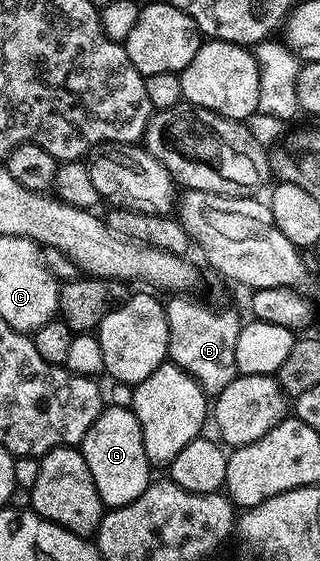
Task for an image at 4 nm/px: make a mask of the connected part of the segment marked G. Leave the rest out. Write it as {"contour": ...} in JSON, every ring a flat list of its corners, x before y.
{"contour":[[109,405,101,410,98,420,90,424,78,449,86,460,86,468,90,468,90,476,94,476,94,488,98,488,98,496,105,507,130,504,138,500,138,496,142,496,149,486,150,463,146,456,146,444,142,444,142,428,136,413,129,407]]}

